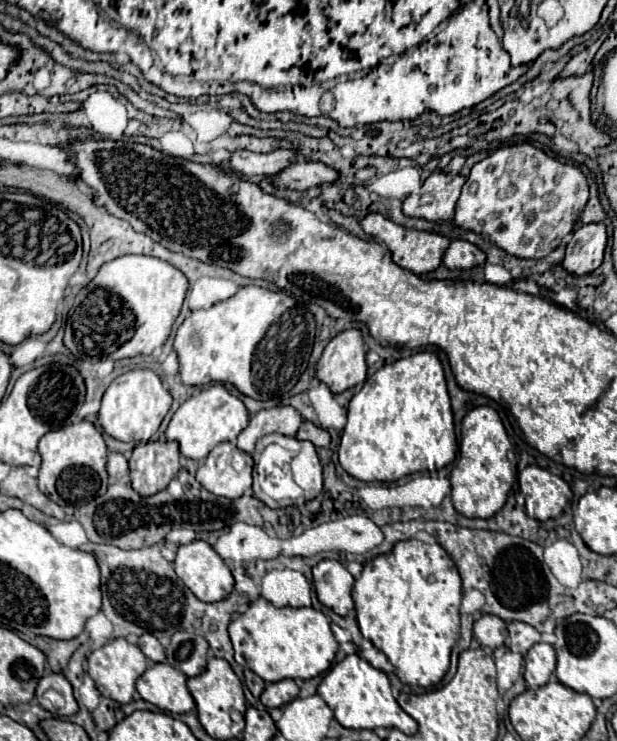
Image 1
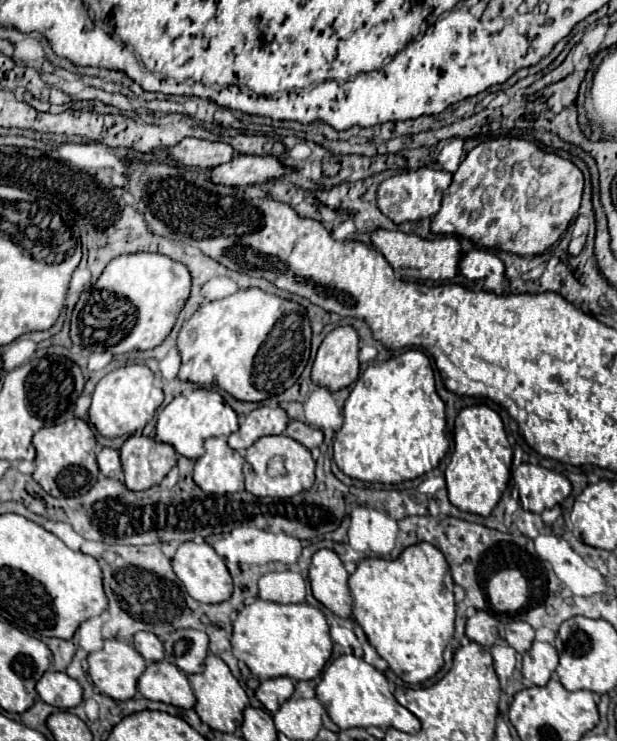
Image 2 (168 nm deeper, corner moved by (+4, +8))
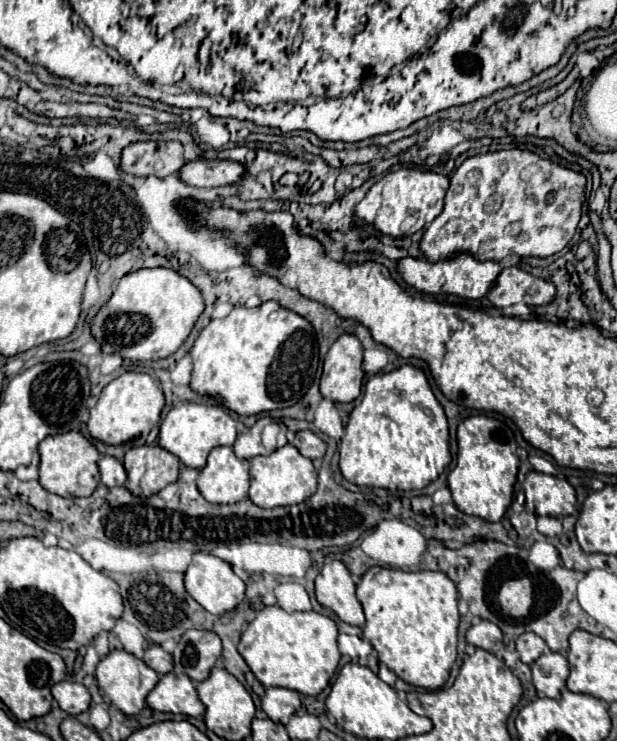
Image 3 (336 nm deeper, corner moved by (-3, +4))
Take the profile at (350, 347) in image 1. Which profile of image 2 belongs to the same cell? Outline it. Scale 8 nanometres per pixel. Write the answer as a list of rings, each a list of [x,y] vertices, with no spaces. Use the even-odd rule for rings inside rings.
[[[351,326],[331,330],[319,346],[311,380],[331,392],[347,388],[359,376],[359,336]]]

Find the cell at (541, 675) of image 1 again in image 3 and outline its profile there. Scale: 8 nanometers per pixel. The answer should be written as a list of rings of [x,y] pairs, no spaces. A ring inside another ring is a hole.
[[[548,650],[530,668],[532,668],[532,684],[536,686],[538,694],[544,694],[548,698],[558,698],[568,678],[566,656]]]

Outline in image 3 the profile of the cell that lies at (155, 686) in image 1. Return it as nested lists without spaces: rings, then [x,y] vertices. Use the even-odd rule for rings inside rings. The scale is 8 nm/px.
[[[168,672],[160,676],[158,684],[146,696],[146,702],[152,710],[200,716],[204,714],[204,704],[200,702],[194,682],[186,674]]]

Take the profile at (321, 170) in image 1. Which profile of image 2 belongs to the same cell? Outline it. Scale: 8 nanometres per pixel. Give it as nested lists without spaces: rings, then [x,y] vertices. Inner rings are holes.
[[[237,154],[229,162],[211,168],[209,180],[223,186],[251,186],[279,178],[285,172],[289,172],[289,168],[285,168],[277,156]]]

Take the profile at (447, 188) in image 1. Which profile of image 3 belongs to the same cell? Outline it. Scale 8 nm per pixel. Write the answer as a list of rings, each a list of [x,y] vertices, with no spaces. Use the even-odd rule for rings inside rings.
[[[402,167],[398,172],[386,174],[380,182],[376,182],[366,198],[356,206],[356,218],[366,220],[368,224],[374,224],[382,234],[390,236],[404,236],[410,232],[416,232],[424,226],[428,226],[444,208],[444,194],[450,186],[448,176],[434,174],[430,170],[421,171],[416,168]],[[408,216],[416,218],[416,224],[410,232],[402,230],[402,224]]]

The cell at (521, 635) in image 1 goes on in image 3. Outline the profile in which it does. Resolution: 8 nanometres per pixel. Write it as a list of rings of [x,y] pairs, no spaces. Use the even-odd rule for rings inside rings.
[[[524,632],[516,638],[516,652],[524,664],[532,664],[540,654],[546,652],[546,644],[534,632]]]

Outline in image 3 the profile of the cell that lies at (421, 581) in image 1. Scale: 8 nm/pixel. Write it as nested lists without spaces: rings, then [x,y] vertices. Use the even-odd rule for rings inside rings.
[[[372,566],[356,588],[356,596],[364,608],[366,624],[364,624],[364,638],[370,640],[374,650],[378,652],[378,660],[386,664],[398,678],[404,682],[436,690],[440,688],[448,676],[450,668],[456,662],[456,644],[458,644],[458,590],[444,576],[440,570],[418,570],[418,572],[404,572],[396,568]]]

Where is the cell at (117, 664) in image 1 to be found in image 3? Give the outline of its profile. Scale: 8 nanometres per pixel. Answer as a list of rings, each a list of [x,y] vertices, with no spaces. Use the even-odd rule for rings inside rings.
[[[110,650],[96,666],[96,680],[98,680],[100,690],[110,698],[110,702],[120,712],[124,712],[126,716],[134,716],[146,706],[146,696],[156,686],[158,674],[144,660],[124,650]]]

